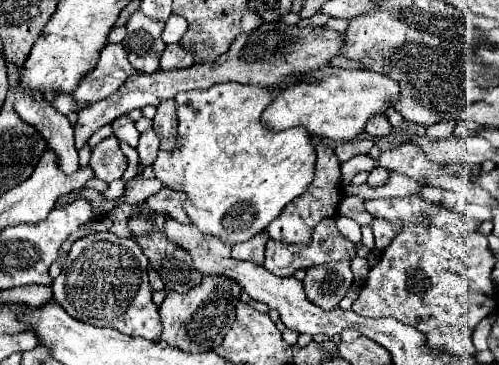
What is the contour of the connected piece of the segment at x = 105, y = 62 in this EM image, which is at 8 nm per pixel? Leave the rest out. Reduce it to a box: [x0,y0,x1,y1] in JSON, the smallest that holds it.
[75,45,139,101]

